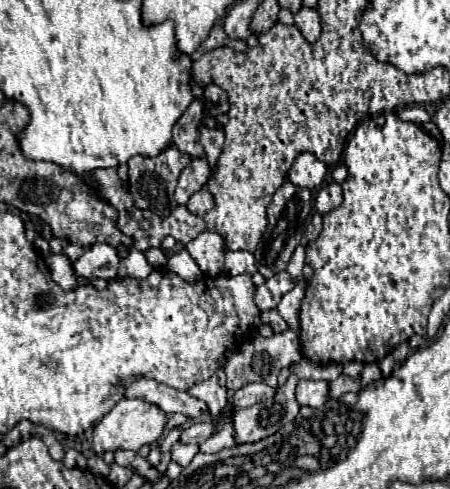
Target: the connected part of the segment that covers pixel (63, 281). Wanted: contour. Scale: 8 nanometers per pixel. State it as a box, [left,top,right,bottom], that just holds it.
[46,253,78,289]

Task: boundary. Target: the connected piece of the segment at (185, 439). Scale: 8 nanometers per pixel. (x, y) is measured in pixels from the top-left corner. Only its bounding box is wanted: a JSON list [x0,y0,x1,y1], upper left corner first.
[180,421,214,443]

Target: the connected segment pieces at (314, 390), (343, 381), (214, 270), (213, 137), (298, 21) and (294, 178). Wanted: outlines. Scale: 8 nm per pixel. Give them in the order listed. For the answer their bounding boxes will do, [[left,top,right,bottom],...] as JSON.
[[296,381,328,407],[330,375,362,399],[186,231,226,277],[200,125,224,167],[294,7,320,41],[288,153,326,189]]

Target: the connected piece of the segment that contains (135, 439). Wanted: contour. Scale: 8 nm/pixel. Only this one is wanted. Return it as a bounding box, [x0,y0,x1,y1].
[92,399,166,455]

